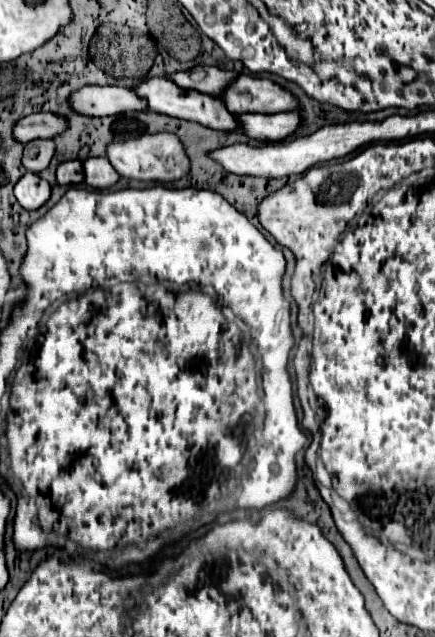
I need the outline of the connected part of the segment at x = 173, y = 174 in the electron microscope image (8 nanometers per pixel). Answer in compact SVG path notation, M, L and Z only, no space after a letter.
M173 133L141 135L135 139L113 139L105 155L121 177L137 181L177 181L189 171L189 159L181 141Z

